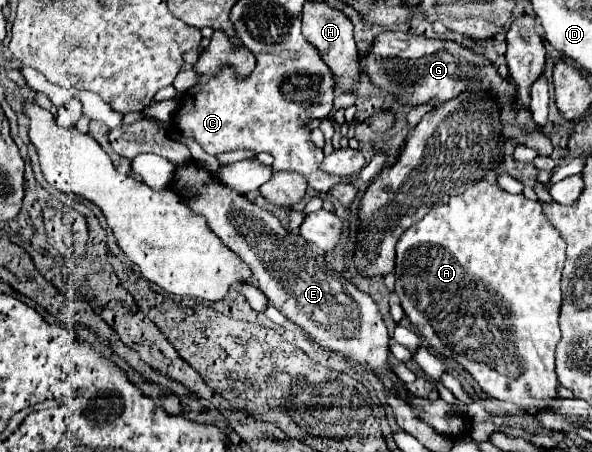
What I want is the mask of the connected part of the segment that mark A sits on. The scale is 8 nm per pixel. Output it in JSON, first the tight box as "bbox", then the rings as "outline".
{"bbox":[396,180,566,414],"outline":[[[486,180],[476,182],[470,186],[466,192],[452,196],[448,204],[432,208],[420,222],[416,222],[408,232],[404,232],[404,238],[400,238],[400,244],[396,246],[396,294],[400,298],[400,304],[414,324],[414,328],[420,332],[424,342],[432,346],[438,354],[446,358],[454,358],[460,362],[480,384],[480,388],[496,400],[512,402],[520,410],[526,410],[530,414],[550,410],[556,406],[560,400],[558,396],[558,380],[554,372],[554,348],[560,340],[560,326],[558,326],[558,316],[560,316],[560,304],[562,304],[562,292],[560,292],[560,276],[564,268],[564,252],[566,252],[566,242],[562,240],[560,232],[550,224],[550,220],[544,216],[542,204],[528,200],[526,196],[514,196],[502,190],[500,186],[492,186]]]}

